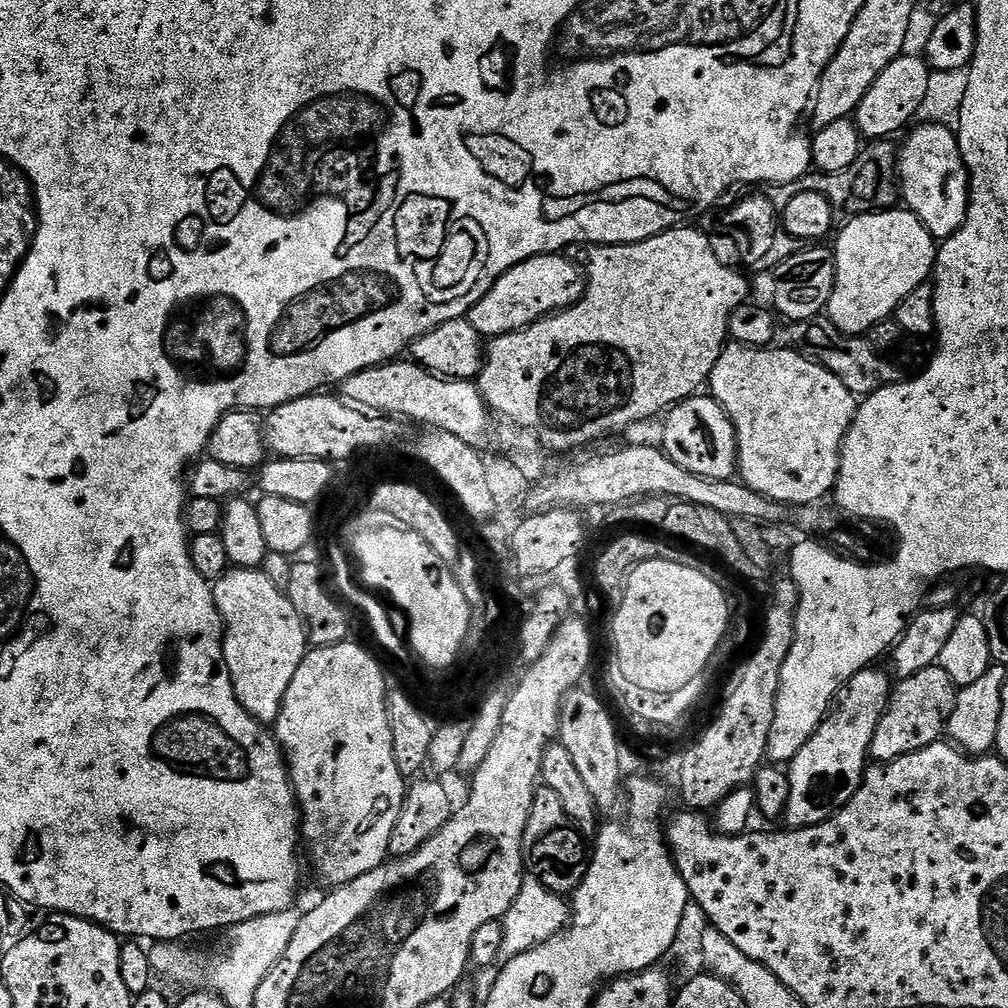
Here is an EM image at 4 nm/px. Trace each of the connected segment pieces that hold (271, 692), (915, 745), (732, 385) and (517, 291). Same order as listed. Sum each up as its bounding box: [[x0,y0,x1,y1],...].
[[212,567,310,726],[870,666,957,762],[710,343,858,506],[466,254,586,338]]

